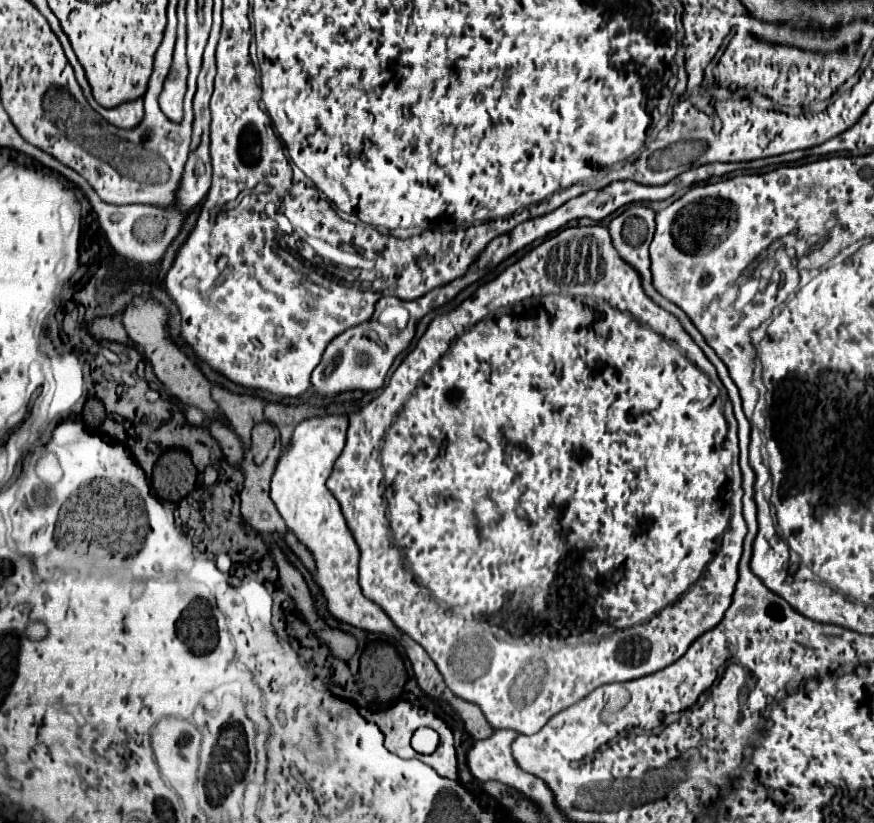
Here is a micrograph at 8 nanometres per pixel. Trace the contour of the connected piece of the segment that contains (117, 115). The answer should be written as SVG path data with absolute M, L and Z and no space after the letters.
M80 74L80 76L76 76L76 80L78 80L78 84L82 86L84 96L88 98L90 106L92 106L100 116L104 116L110 124L114 124L114 126L118 126L118 128L134 128L134 118L142 118L142 98L124 102L124 104L120 104L120 106L116 106L116 108L102 108L102 106L94 100L86 76Z

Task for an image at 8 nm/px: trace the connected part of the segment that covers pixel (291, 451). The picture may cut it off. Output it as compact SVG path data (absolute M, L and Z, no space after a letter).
M336 414L319 415L318 418L310 418L298 424L290 448L286 448L278 460L272 478L270 498L274 500L286 526L314 554L318 568L314 580L318 582L328 600L330 614L336 616L340 622L364 628L368 632L380 632L386 636L400 638L400 632L386 616L386 612L378 608L378 604L374 604L372 600L366 600L360 590L358 546L346 526L338 500L334 500L332 492L326 488L326 480L332 474L332 466L345 446L348 425L348 418Z

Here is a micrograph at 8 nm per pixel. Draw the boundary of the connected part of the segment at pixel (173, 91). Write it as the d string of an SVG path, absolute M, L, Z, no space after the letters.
M180 22L180 32L178 32L170 72L172 74L168 74L158 102L160 102L160 110L166 116L170 116L174 122L180 122L182 100L184 100L184 94L186 94L186 76L188 76L188 66L186 66L186 22Z

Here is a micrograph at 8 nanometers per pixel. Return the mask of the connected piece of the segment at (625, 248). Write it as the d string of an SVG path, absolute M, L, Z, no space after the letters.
M630 206L608 224L608 230L616 252L638 270L642 284L648 286L652 282L648 246L654 234L654 210L646 206Z

